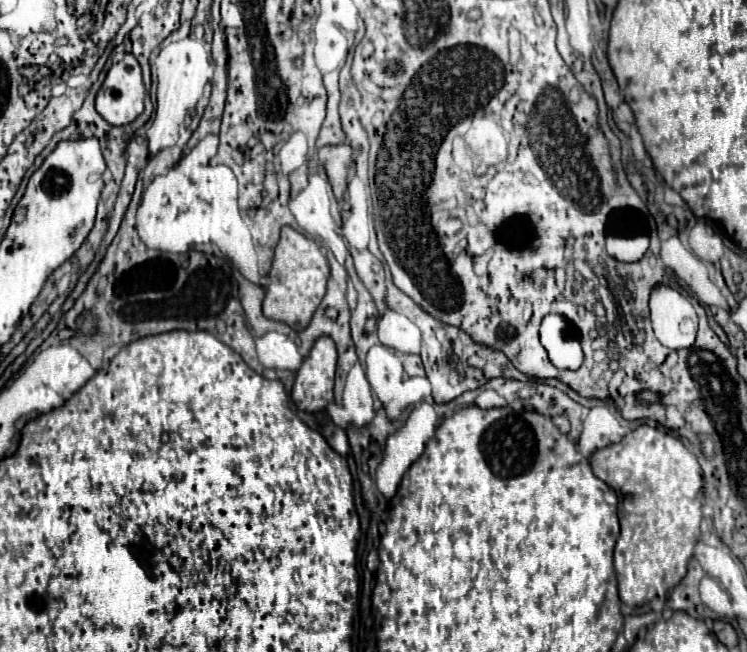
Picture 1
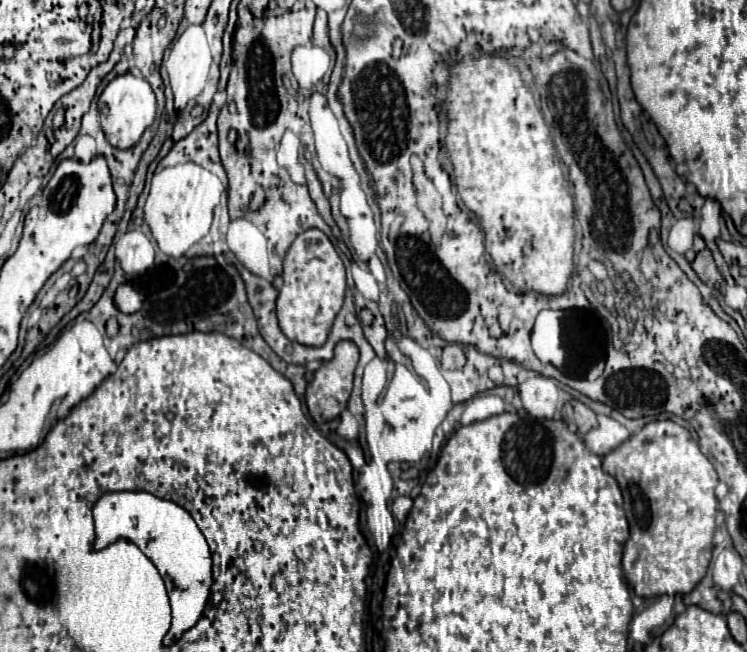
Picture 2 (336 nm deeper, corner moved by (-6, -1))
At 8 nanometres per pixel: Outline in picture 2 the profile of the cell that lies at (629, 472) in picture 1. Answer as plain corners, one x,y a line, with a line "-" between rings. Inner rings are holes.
651,421
639,433
631,435
623,445
603,457
603,471
611,473
623,493
623,509
631,537
623,547
625,578
635,595
651,599
657,595
691,593
691,589
705,577
711,551
717,517
717,471
711,461
699,451
691,433
673,421

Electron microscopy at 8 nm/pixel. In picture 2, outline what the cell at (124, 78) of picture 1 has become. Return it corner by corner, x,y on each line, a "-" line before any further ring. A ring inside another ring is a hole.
133,73
117,75
101,93
99,97
99,111
101,111
101,127
105,131
107,141
117,149
129,149
133,147
143,131
153,123
155,119
155,93
151,85

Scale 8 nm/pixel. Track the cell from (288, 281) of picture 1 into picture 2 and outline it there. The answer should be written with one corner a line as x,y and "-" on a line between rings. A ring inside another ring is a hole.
307,229
289,247
283,259
283,287
277,297
277,319
281,331
295,343
319,347
339,313
345,297
345,267
327,235

